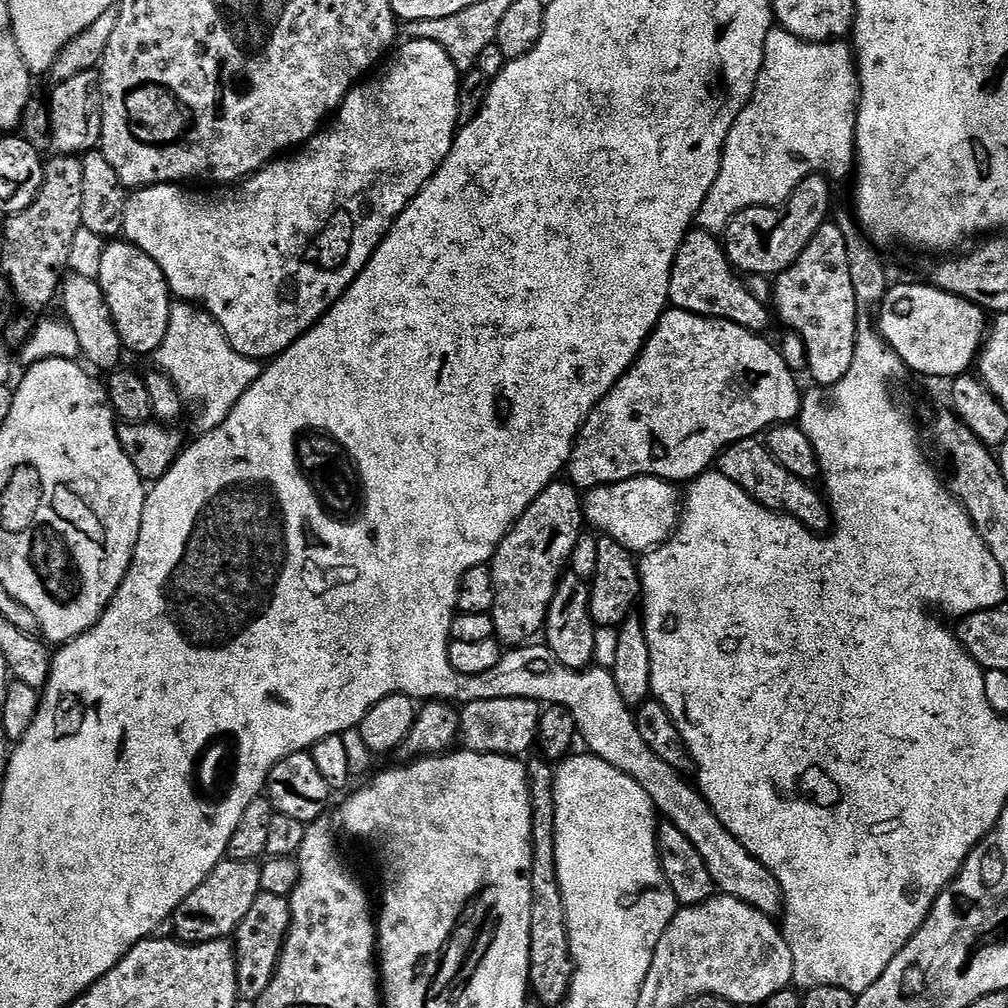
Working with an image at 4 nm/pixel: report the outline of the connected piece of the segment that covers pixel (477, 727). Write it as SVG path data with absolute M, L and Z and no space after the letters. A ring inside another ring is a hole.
M494 698L470 702L459 709L460 740L470 752L523 757L523 752L528 752L531 748L533 751L536 744L541 711L540 703L530 698Z

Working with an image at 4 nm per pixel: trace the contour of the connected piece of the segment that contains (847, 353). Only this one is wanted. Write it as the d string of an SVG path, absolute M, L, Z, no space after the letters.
M825 222L816 232L816 237L802 250L802 254L786 271L775 277L776 289L772 292L771 303L774 312L792 332L797 332L804 339L804 352L808 355L808 368L820 386L831 386L842 378L846 378L846 370L850 370L850 362L854 362L856 349L856 322L858 305L854 294L854 282L850 282L850 261L846 250L850 246L848 236L833 222Z

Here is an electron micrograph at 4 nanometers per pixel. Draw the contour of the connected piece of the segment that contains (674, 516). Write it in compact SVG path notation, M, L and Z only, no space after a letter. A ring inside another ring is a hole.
M639 476L638 478L630 478L626 482L614 482L587 489L582 496L584 519L591 527L593 524L597 528L597 530L595 529L597 533L618 542L628 552L647 554L670 540L682 519L682 492L681 489L676 488L679 487L671 480L663 480L653 476Z

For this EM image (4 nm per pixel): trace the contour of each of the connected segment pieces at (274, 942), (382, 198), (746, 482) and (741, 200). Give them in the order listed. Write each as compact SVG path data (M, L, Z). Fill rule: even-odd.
M261 892L258 898L254 898L254 907L242 918L234 937L234 947L236 950L236 969L238 970L238 997L241 1001L248 1000L254 1002L270 986L270 982L276 973L276 967L280 961L280 955L284 949L284 940L290 930L292 921L292 906L289 897Z
M409 39L404 43L408 44L401 43L387 61L389 64L384 77L373 75L348 91L348 96L331 117L330 123L321 128L295 154L273 160L271 164L258 169L252 176L247 176L235 186L224 186L219 190L209 191L212 192L209 196L191 192L188 189L191 187L179 184L155 184L149 188L137 188L129 195L126 202L123 239L129 244L138 246L146 254L150 254L154 262L158 262L168 283L168 289L172 291L177 301L197 305L213 316L222 326L230 346L234 346L238 354L251 360L268 362L284 353L298 338L305 336L332 306L340 301L345 290L360 277L361 270L370 262L376 247L382 243L384 235L392 229L394 221L406 210L408 203L432 181L442 162L446 162L452 144L456 141L460 124L458 94L462 73L456 69L454 62L450 62L450 54L446 54L446 50L438 46L438 42Z
M759 439L739 440L725 448L718 457L718 471L726 478L730 478L730 482L742 486L746 494L750 494L771 512L779 512L782 516L794 518L811 532L824 534L833 527L827 499L819 491L816 493L809 481L794 478L794 474L790 474L786 466L782 466L773 458L767 443Z
M773 27L772 32L766 38L766 50L764 51L764 61L762 70L758 74L756 89L752 92L752 98L748 105L738 114L734 126L730 126L730 134L724 143L724 150L720 154L720 169L718 178L714 186L710 186L710 194L706 194L706 202L696 215L696 224L703 231L713 234L723 233L728 224L739 212L744 212L748 208L773 208L779 204L785 204L794 194L796 187L806 178L811 176L844 176L853 171L856 158L856 110L860 106L860 74L856 67L856 53L851 43L844 40L833 40L826 44L811 44L809 40L799 40L794 34L790 34L784 28Z

